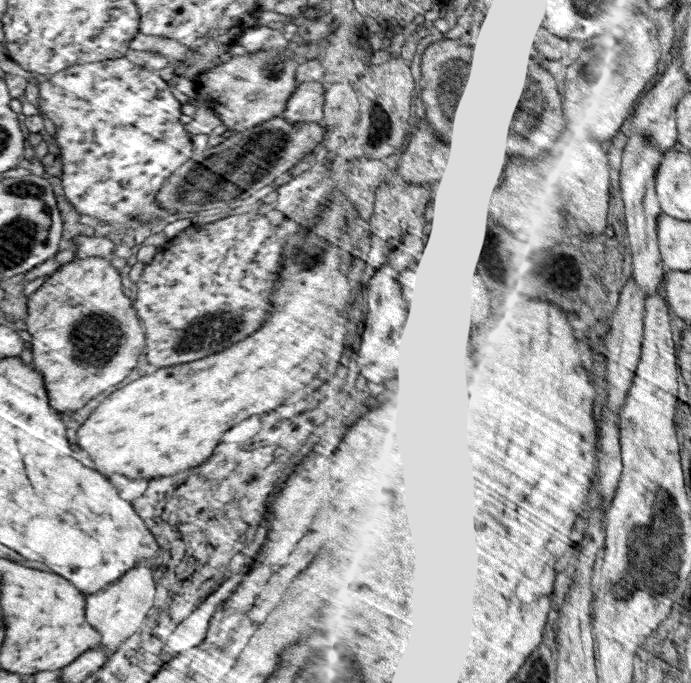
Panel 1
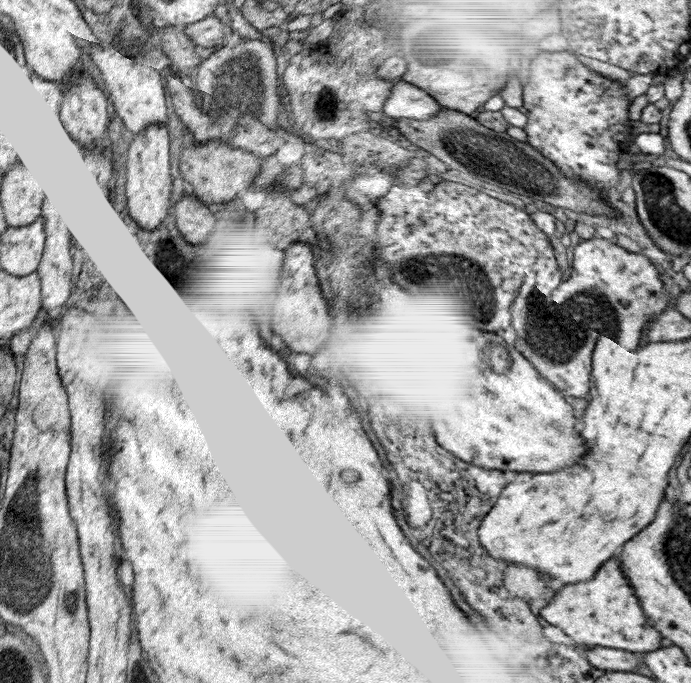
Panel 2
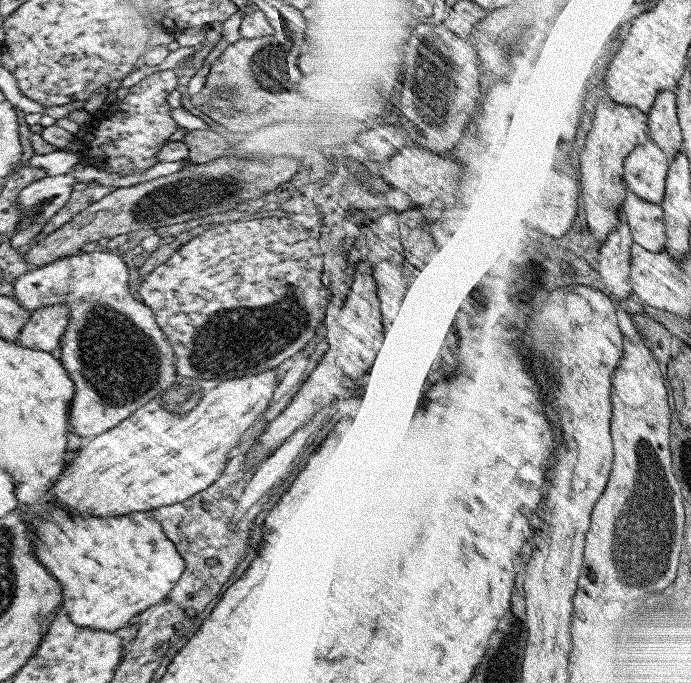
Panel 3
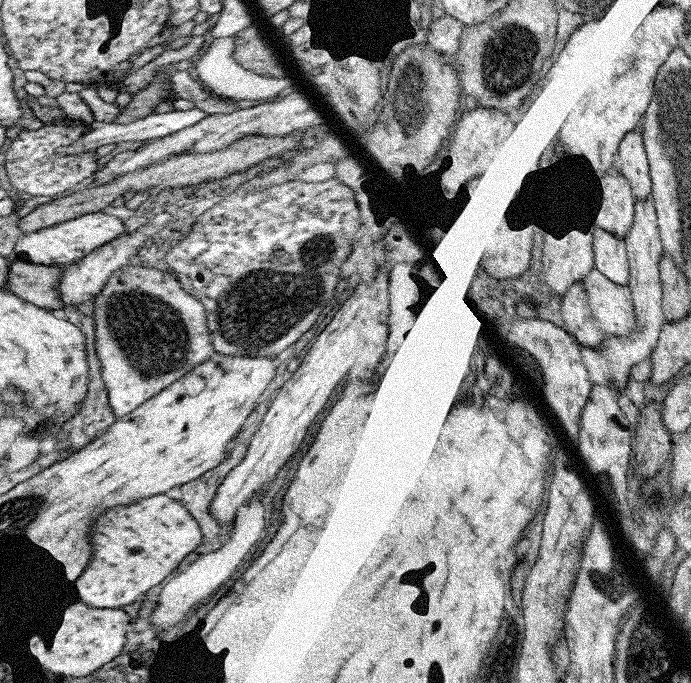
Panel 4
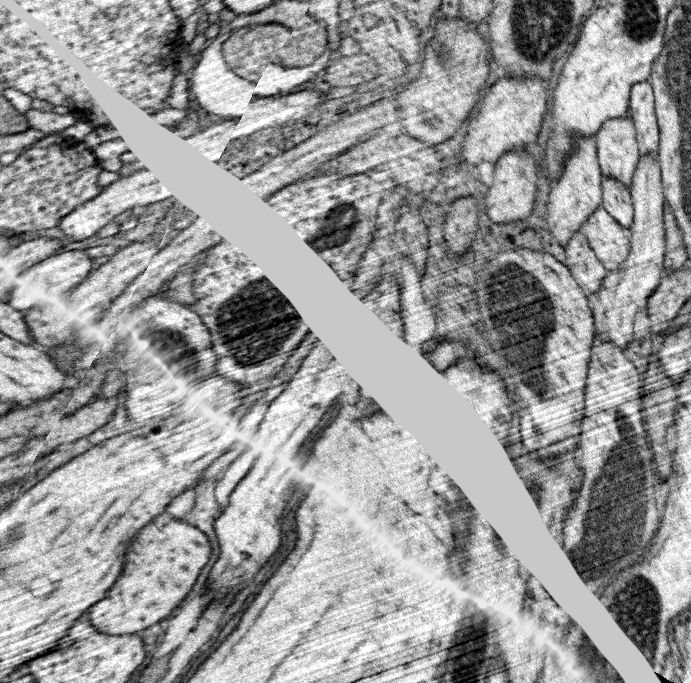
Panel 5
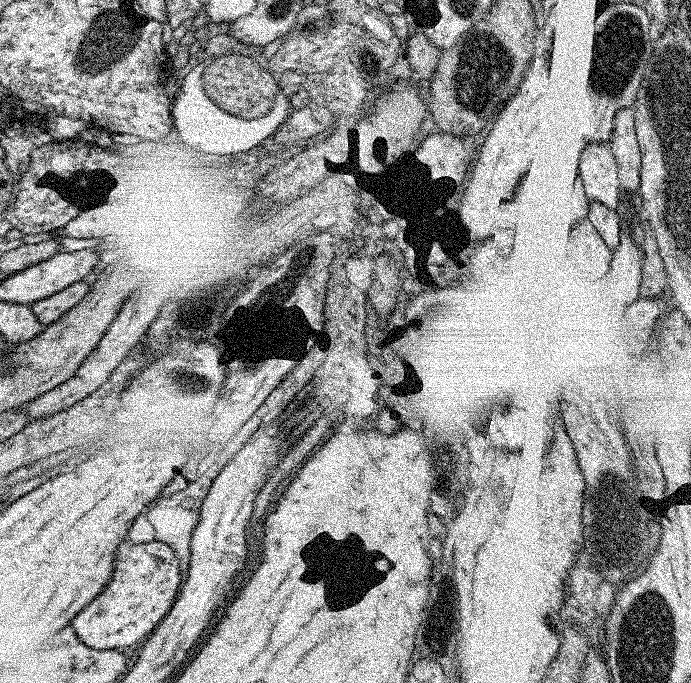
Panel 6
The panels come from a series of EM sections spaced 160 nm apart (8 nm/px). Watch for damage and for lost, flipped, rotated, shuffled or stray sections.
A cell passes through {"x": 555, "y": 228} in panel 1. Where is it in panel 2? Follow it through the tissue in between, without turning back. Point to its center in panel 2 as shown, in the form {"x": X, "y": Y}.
{"x": 194, "y": 223}

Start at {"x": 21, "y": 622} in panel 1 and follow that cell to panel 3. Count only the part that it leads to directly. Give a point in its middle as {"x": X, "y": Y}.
{"x": 76, "y": 663}

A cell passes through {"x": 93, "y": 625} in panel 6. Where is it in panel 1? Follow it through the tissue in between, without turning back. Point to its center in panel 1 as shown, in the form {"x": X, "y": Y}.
{"x": 10, "y": 453}

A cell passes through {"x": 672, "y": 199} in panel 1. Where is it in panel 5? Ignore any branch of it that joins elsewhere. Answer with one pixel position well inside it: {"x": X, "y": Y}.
{"x": 619, "y": 150}

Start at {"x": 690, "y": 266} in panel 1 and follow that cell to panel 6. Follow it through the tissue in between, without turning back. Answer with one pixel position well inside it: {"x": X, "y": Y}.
{"x": 606, "y": 220}

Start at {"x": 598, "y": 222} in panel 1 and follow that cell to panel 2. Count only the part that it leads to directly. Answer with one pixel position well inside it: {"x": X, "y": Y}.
{"x": 148, "y": 170}

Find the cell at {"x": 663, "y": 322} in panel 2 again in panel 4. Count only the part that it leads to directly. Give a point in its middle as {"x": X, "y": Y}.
{"x": 81, "y": 282}

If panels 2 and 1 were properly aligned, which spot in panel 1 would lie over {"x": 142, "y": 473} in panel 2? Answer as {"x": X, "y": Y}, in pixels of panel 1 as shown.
{"x": 540, "y": 459}

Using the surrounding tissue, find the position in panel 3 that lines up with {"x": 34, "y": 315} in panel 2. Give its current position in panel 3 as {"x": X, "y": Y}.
{"x": 653, "y": 296}

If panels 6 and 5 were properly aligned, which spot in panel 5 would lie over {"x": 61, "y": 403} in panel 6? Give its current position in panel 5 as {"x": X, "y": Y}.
{"x": 87, "y": 389}

